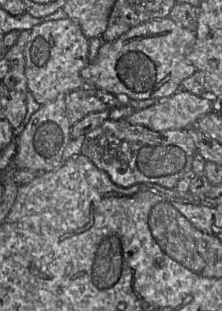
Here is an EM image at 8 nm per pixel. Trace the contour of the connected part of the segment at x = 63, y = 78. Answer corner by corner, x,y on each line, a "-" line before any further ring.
69,17
45,21
30,31
30,38
25,47
25,61
28,91
42,106
59,95
87,87
81,71
90,64
89,39
83,34
79,24

